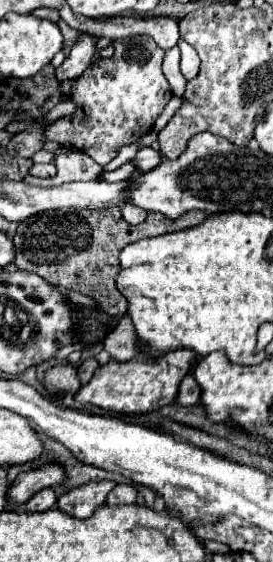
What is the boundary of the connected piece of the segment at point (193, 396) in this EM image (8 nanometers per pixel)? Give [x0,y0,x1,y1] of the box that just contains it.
[178,375,200,405]

